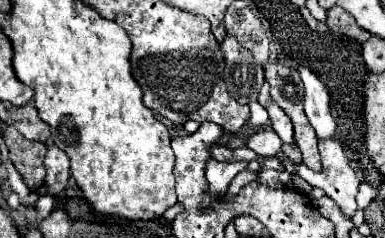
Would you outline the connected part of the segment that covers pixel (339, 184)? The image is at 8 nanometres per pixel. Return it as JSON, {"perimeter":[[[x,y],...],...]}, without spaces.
{"perimeter":[[[335,139],[318,140],[318,148],[321,155],[321,162],[323,162],[323,172],[313,172],[311,168],[307,168],[305,164],[293,164],[283,152],[277,152],[275,158],[285,166],[285,170],[289,174],[297,174],[301,176],[307,184],[311,184],[313,188],[321,188],[329,198],[333,198],[337,202],[337,206],[341,208],[341,214],[345,218],[353,218],[355,210],[357,210],[357,202],[355,202],[355,196],[357,196],[357,190],[359,190],[359,180],[357,180],[357,174],[355,170],[349,166],[349,158],[345,156],[341,144]]]}

